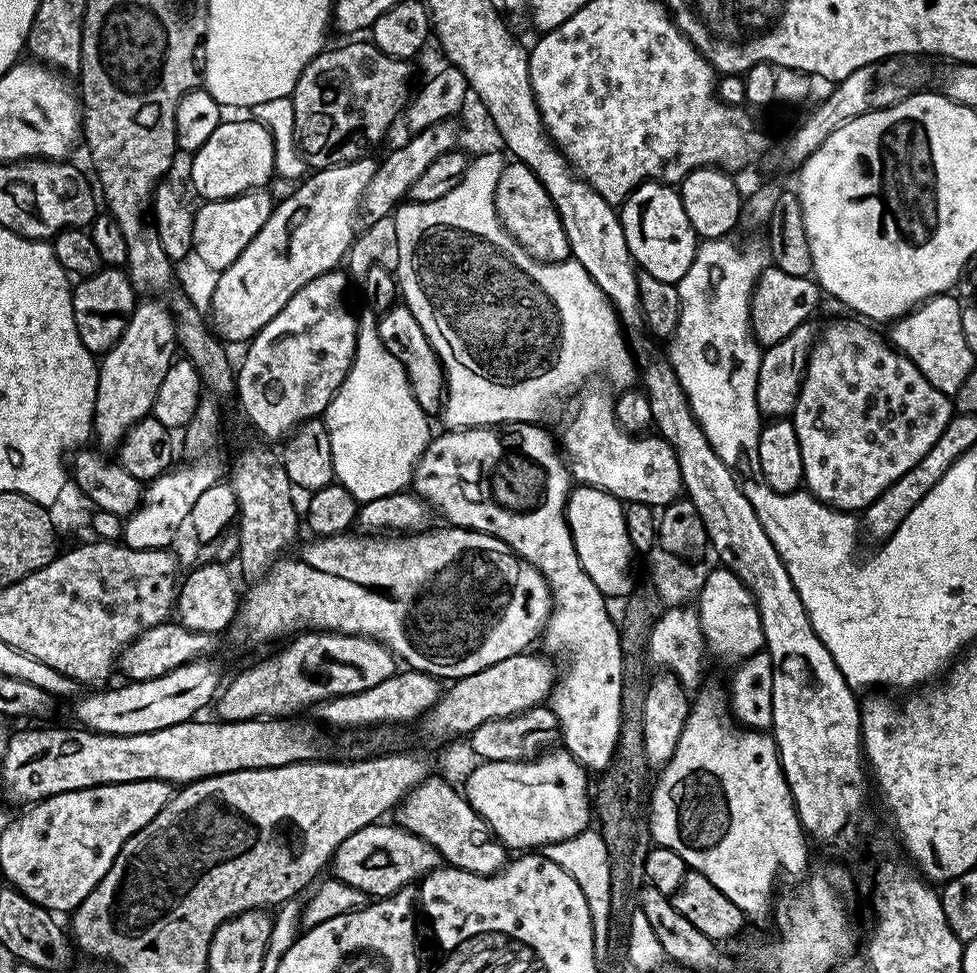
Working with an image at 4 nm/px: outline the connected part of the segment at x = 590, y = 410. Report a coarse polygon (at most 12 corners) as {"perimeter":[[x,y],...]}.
{"perimeter":[[587,392],[564,428],[573,481],[663,506],[682,485],[672,447],[624,432]]}

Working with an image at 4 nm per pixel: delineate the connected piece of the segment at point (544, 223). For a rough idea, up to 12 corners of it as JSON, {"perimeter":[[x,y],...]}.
{"perimeter":[[505,163],[496,213],[536,260],[572,255],[534,170]]}

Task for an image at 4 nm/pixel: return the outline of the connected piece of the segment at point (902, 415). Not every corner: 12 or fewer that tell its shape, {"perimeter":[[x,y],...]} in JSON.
{"perimeter":[[875,327],[817,335],[790,419],[807,491],[856,514],[952,420]]}

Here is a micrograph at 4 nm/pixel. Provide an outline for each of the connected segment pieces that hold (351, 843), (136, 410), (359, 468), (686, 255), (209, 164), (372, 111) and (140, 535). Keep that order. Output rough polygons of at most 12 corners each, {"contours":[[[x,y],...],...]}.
{"contours":[[[395,823],[354,830],[330,865],[369,898],[393,896],[442,864]],[[137,303],[103,353],[101,449],[151,413],[178,352],[171,311]],[[375,323],[323,422],[360,504],[405,491],[430,439]],[[640,184],[619,209],[645,276],[679,285],[698,237],[675,187]],[[221,119],[191,153],[201,201],[263,188],[275,173],[270,130]],[[371,42],[315,56],[292,91],[307,167],[359,160],[413,65]],[[215,459],[147,481],[122,524],[134,550],[171,549],[194,502],[221,483]]]}

